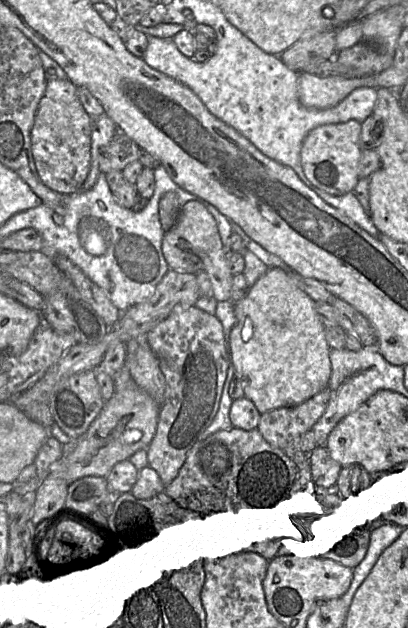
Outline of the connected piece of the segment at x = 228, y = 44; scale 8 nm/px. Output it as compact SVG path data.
M235 26L230 27L240 38L231 36L226 30L226 35L221 36L222 40L217 40L215 54L206 62L196 62L193 58L183 55L173 38L154 36L148 36L148 46L142 59L151 68L189 87L212 115L247 138L265 156L292 168L300 180L322 200L379 239L380 232L354 192L333 196L320 190L308 180L301 165L301 148L307 134L314 128L326 124L346 123L350 120L362 124L374 111L377 88L357 88L332 108L306 108L298 98L299 72L289 69L279 56L264 52Z

